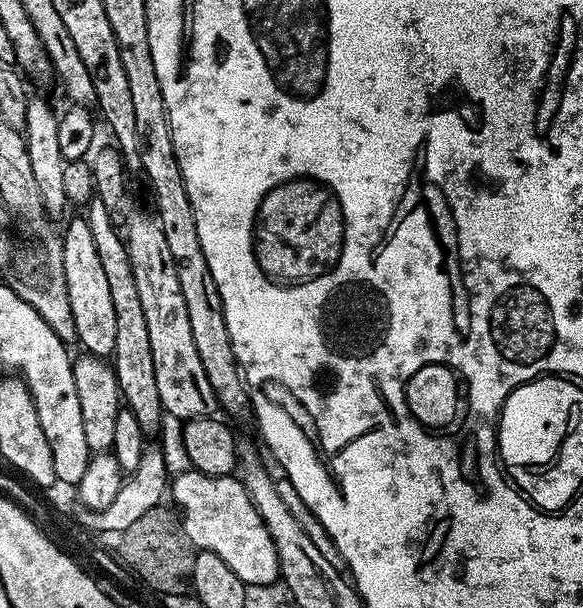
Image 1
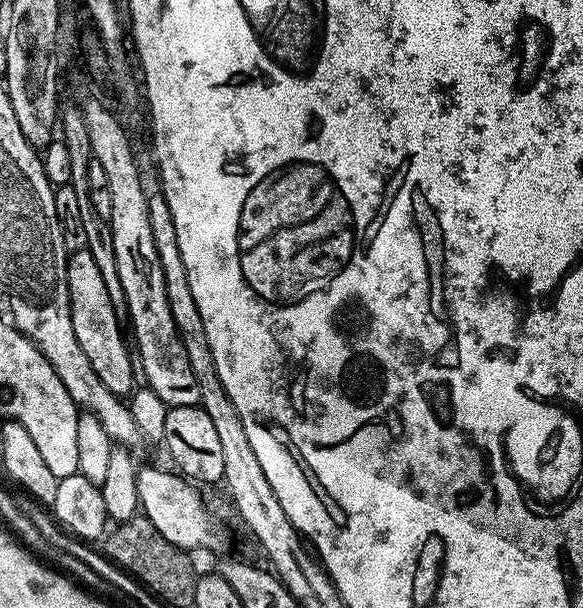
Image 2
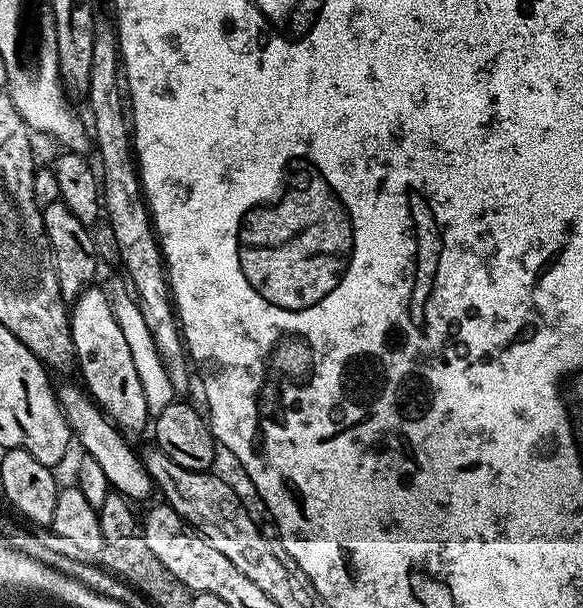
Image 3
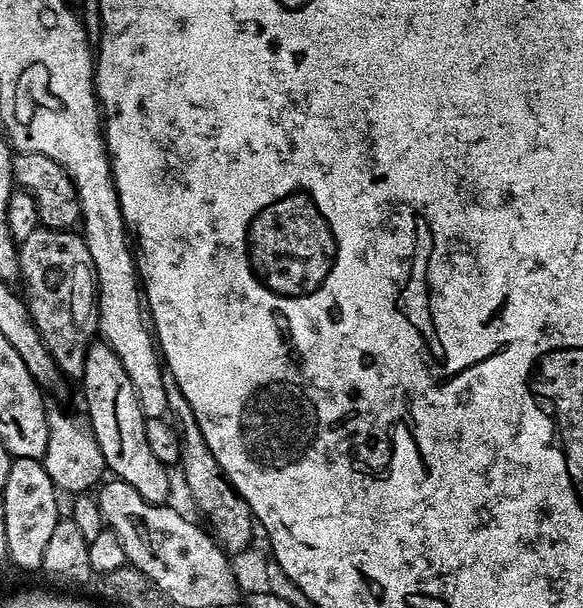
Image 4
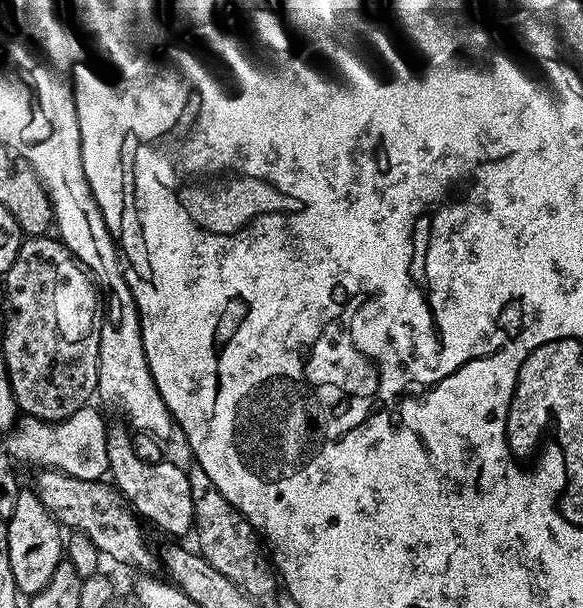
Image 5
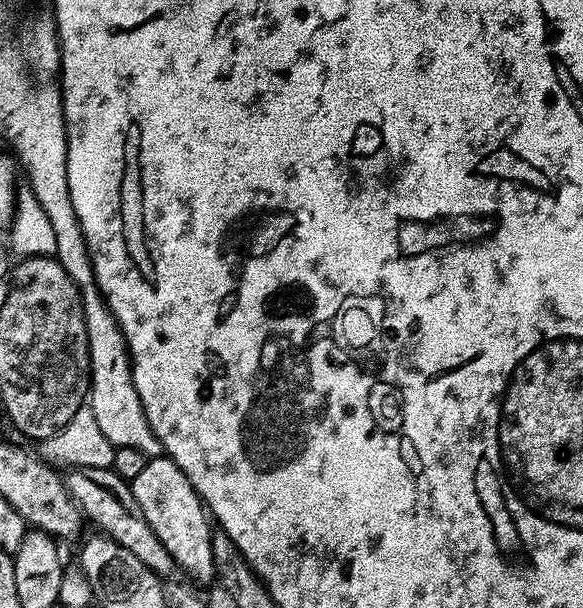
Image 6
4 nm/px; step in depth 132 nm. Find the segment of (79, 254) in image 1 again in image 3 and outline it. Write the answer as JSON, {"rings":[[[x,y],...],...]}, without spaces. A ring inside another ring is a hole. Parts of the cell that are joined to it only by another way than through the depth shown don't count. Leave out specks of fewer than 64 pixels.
{"rings":[[[96,287],[85,288],[70,308],[75,363],[78,368],[80,364],[79,379],[88,395],[121,432],[140,432],[150,424],[146,394],[142,394],[142,382],[138,379],[138,369],[134,367],[134,358],[122,334],[122,326],[118,326],[118,318],[114,318],[112,301],[103,287]]]}

